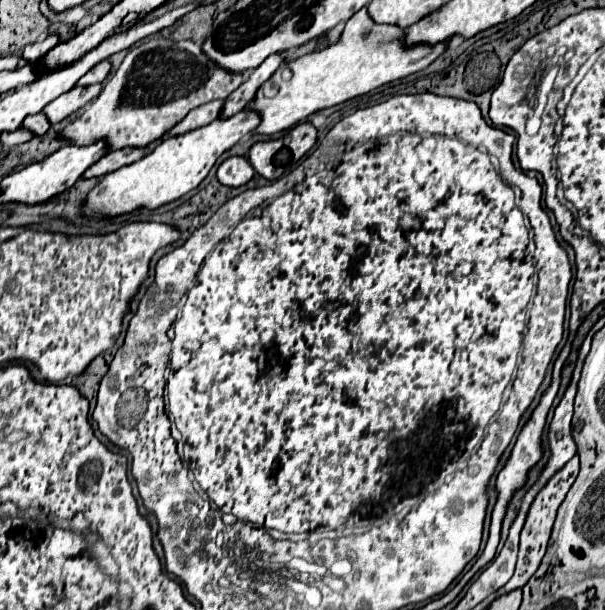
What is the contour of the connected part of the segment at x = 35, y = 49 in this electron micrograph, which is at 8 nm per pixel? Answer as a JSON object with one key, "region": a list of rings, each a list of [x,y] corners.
{"region":[[[50,34],[50,36],[46,36],[46,40],[42,40],[42,42],[34,42],[34,44],[26,46],[26,48],[24,48],[24,58],[26,58],[28,62],[36,62],[36,60],[40,60],[46,52],[50,52],[50,50],[58,44],[58,40],[60,40],[58,34]]]}

